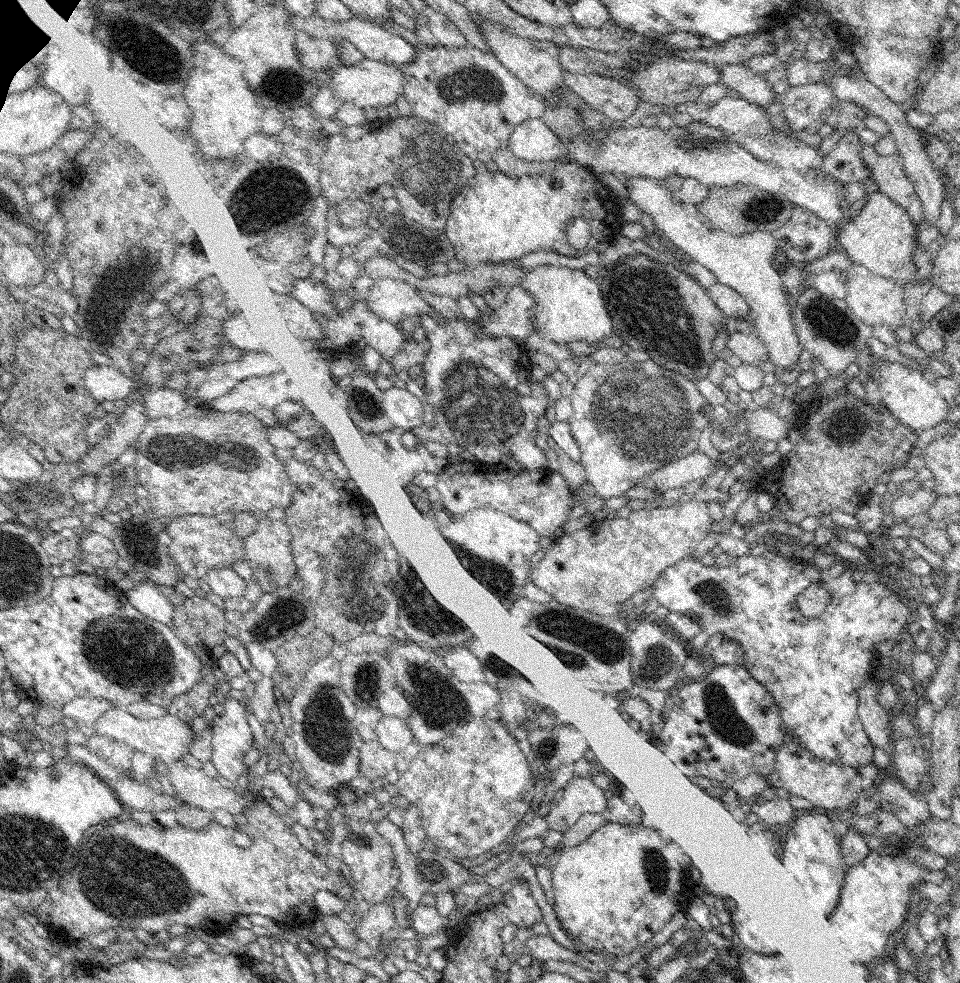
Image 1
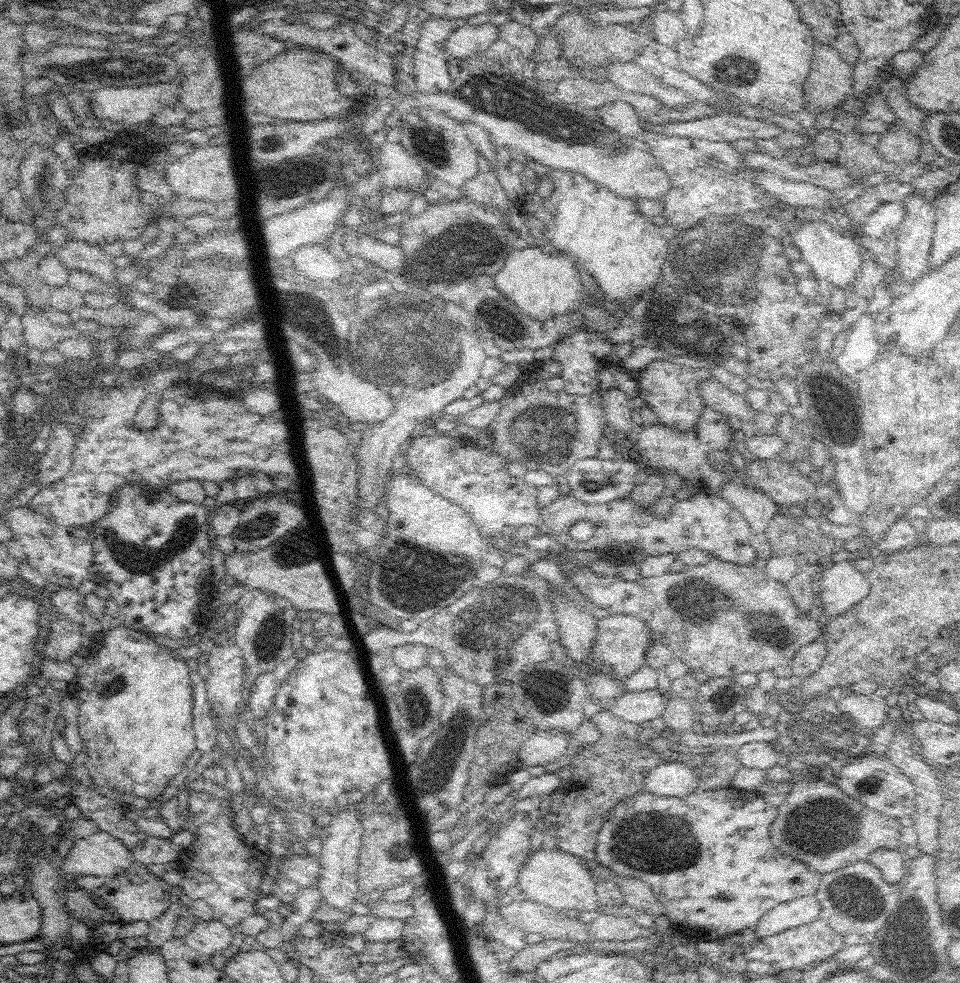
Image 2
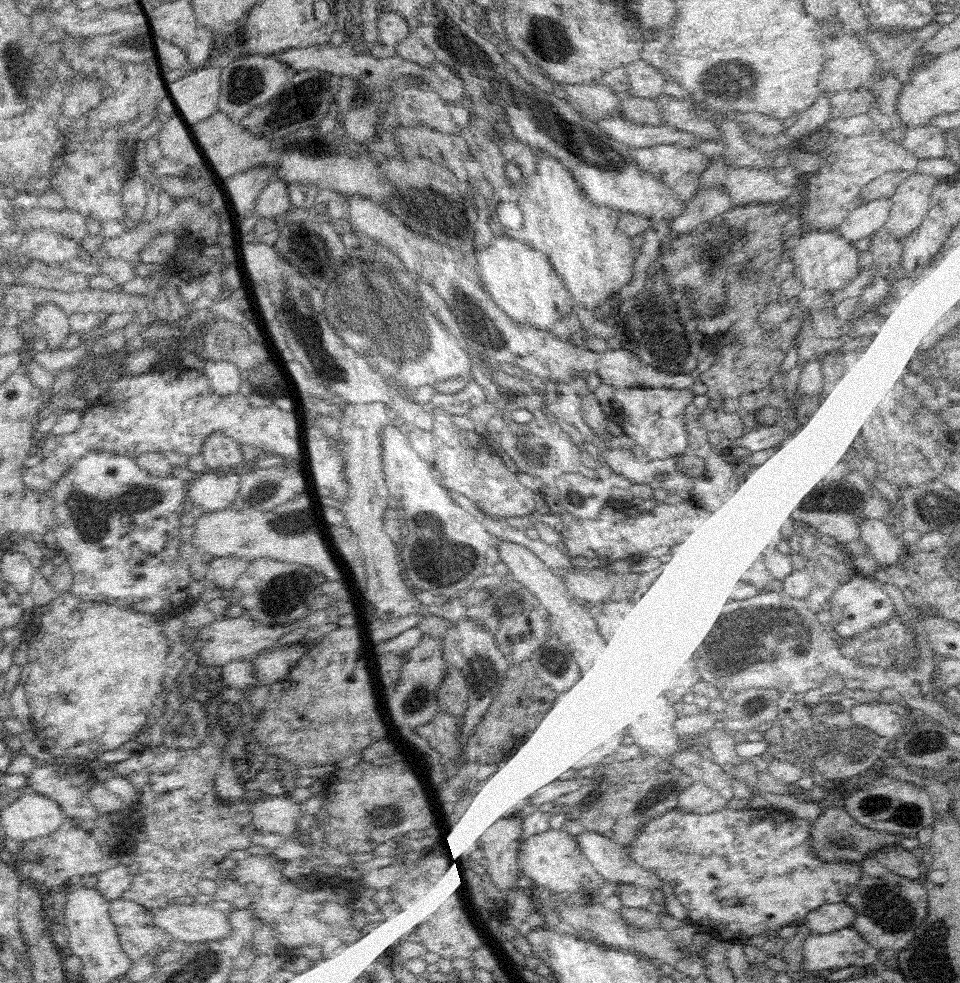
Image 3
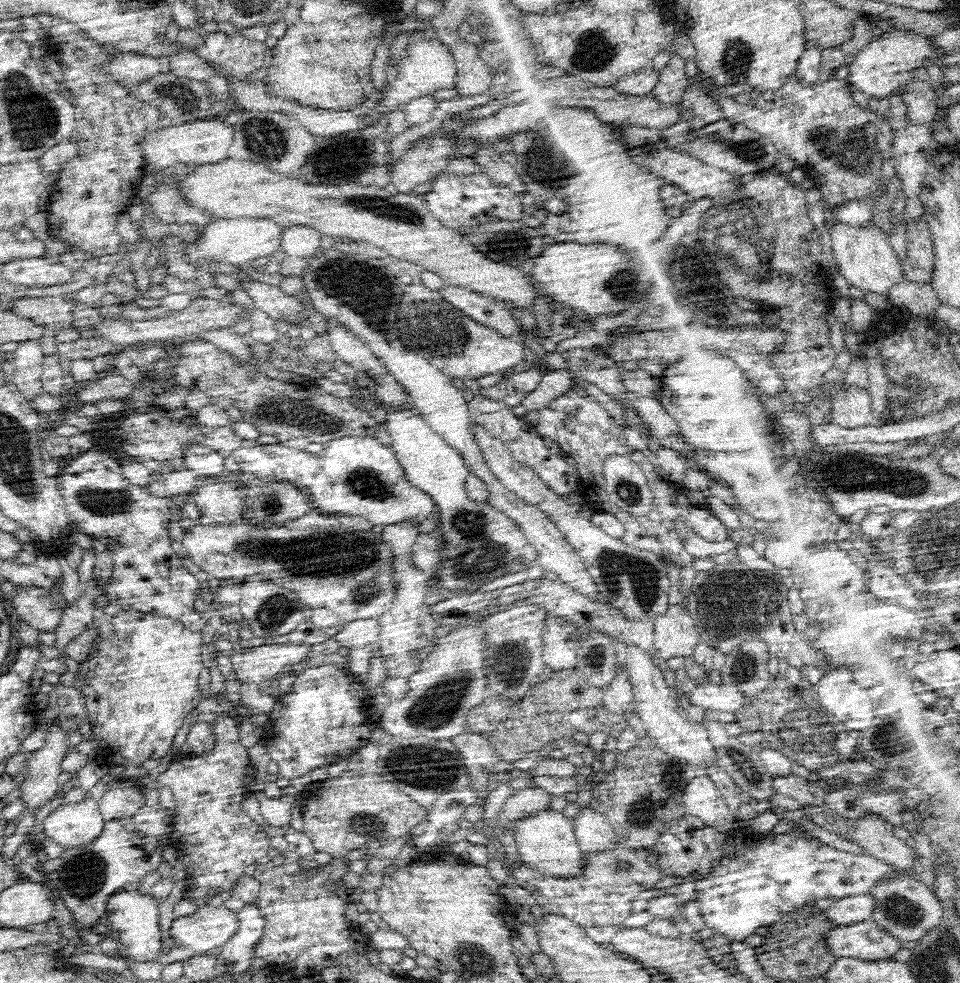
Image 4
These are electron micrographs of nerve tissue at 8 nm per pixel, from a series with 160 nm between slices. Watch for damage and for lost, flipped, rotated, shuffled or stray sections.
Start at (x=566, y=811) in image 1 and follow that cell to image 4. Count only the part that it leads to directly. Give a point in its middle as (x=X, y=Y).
(x=256, y=666)

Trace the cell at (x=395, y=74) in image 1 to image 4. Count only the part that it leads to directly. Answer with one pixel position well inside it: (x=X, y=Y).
(x=866, y=259)

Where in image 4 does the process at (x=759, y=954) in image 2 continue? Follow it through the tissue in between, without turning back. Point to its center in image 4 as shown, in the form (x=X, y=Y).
(x=859, y=941)

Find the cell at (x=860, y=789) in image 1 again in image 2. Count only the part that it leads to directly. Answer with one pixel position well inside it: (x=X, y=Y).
(x=62, y=554)

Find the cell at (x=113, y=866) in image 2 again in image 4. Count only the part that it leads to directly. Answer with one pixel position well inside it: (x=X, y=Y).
(x=76, y=825)

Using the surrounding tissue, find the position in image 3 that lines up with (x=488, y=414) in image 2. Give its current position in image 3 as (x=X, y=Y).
(x=470, y=418)

